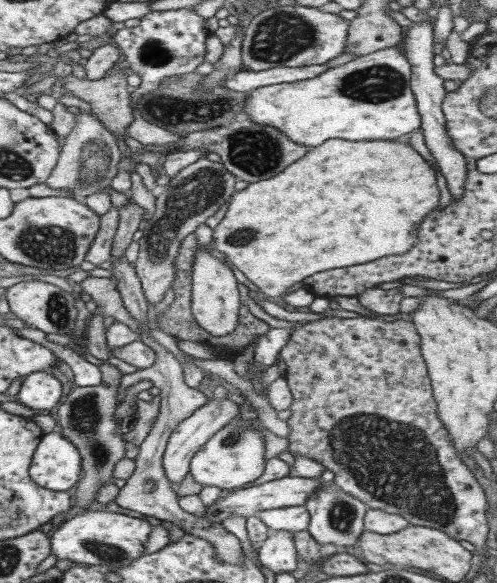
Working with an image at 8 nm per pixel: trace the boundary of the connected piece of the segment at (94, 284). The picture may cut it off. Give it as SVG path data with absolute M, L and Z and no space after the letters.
M87 276L80 285L82 290L91 295L93 301L97 303L98 313L102 313L105 318L114 317L118 323L128 325L133 332L141 332L139 323L131 319L120 291L111 278Z

